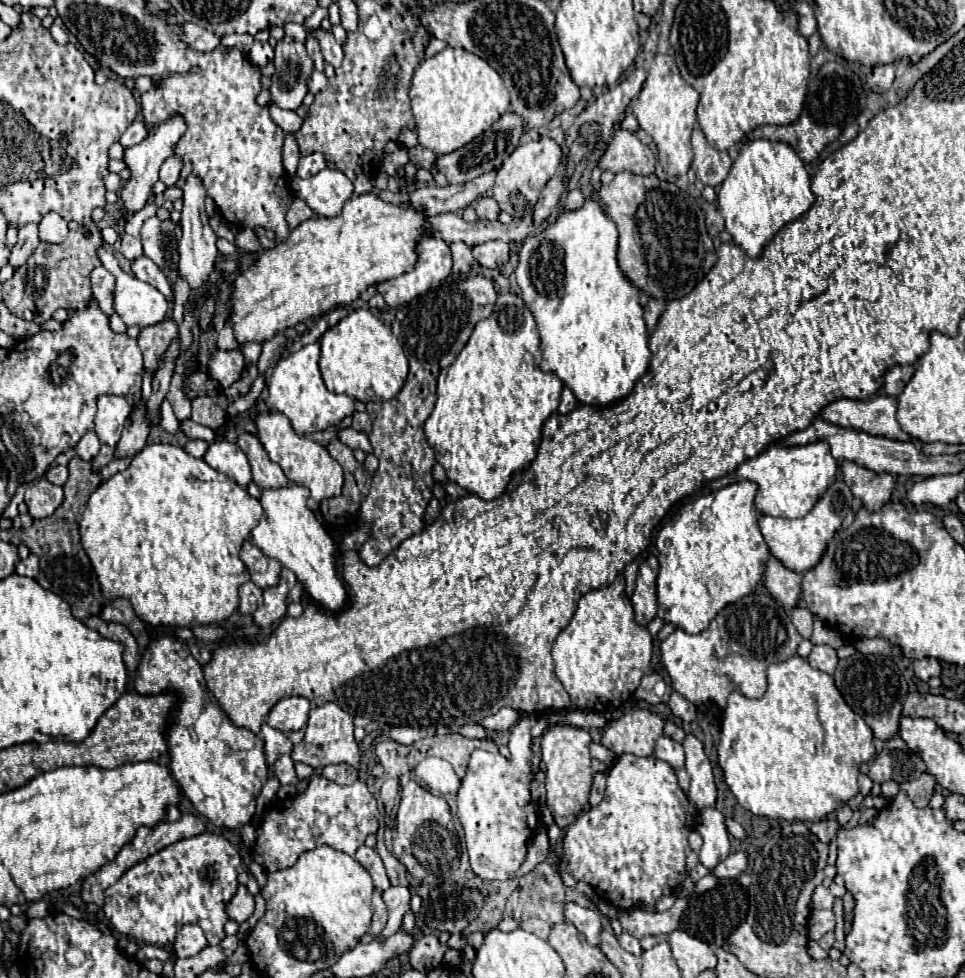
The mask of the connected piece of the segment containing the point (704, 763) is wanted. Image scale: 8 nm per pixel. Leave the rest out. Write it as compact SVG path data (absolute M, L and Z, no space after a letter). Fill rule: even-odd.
M687 734L683 740L683 748L685 748L685 770L691 778L691 788L687 792L689 800L699 810L707 806L715 806L717 788L713 780L711 762L703 752L703 744L693 734Z

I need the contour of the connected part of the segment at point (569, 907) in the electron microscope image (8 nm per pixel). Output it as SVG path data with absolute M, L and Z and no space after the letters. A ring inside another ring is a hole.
M565 902L565 920L571 922L581 934L585 934L587 942L597 946L599 944L599 930L601 930L601 914L589 908L583 908L575 902Z

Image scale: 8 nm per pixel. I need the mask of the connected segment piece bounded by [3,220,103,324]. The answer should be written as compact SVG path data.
M91 220L85 226L69 232L67 240L61 244L41 242L25 266L17 268L15 274L3 282L3 302L11 314L23 316L25 320L43 324L53 316L57 308L65 310L81 310L91 298L91 282L89 274L95 266L99 266L99 258L95 250L103 244L101 230Z

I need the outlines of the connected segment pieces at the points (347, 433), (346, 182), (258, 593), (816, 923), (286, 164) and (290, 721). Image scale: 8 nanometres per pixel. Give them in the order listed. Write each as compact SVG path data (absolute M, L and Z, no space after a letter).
M337 426L337 436L339 436L339 440L341 440L343 444L347 444L351 450L361 448L365 454L371 452L369 438L367 438L367 434L363 434L363 432L355 432L353 428L339 428L339 426Z
M325 168L305 180L295 176L291 180L291 190L297 198L305 200L317 216L333 218L341 214L343 204L351 198L353 182L341 170Z
M245 582L239 588L239 612L241 614L253 614L263 600L263 590L257 588L253 582Z
M815 910L809 918L809 938L819 940L823 934L833 932L835 916L831 910Z
M293 134L285 136L285 144L283 144L283 168L289 176L295 176L297 170L297 162L299 162L299 148L297 142L293 140Z
M301 696L283 698L269 712L267 724L281 732L293 732L293 730L301 730L307 724L307 714L309 714L307 698Z

